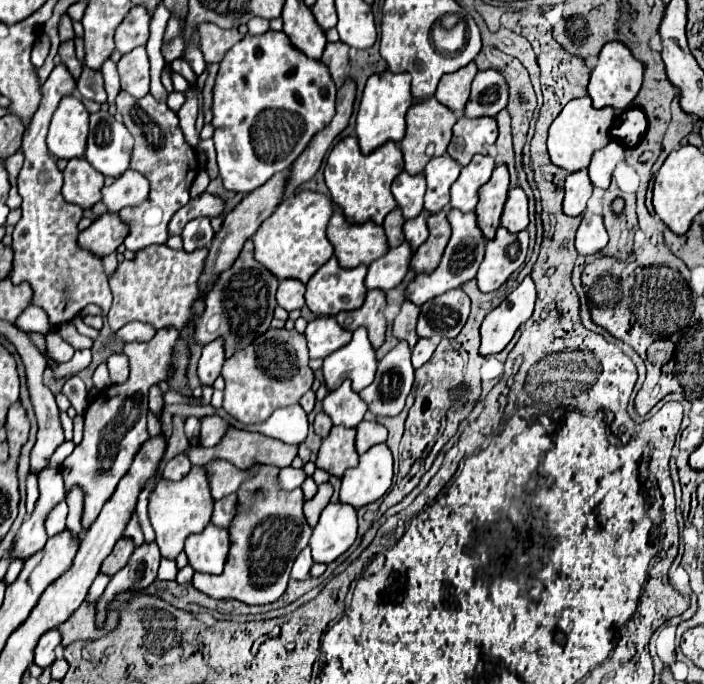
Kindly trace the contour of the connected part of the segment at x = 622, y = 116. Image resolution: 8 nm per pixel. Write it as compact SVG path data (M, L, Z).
M630 106L614 116L612 138L624 142L626 146L636 146L646 134L646 114L638 106Z

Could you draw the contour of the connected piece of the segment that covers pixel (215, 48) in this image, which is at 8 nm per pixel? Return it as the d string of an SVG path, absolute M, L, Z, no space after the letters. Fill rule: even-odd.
M202 23L198 26L200 32L200 48L204 52L206 62L220 62L224 52L236 44L236 40L242 38L242 34L236 28L224 30L213 23Z

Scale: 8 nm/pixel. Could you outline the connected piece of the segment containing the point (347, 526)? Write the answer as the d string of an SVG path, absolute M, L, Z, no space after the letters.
M330 502L312 532L310 548L314 562L330 564L344 554L356 540L356 508L342 502Z

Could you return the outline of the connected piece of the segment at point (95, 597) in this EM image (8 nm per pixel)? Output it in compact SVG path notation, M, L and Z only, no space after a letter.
M101 573L97 575L87 595L89 603L97 602L100 599L110 580L111 577L108 575Z

